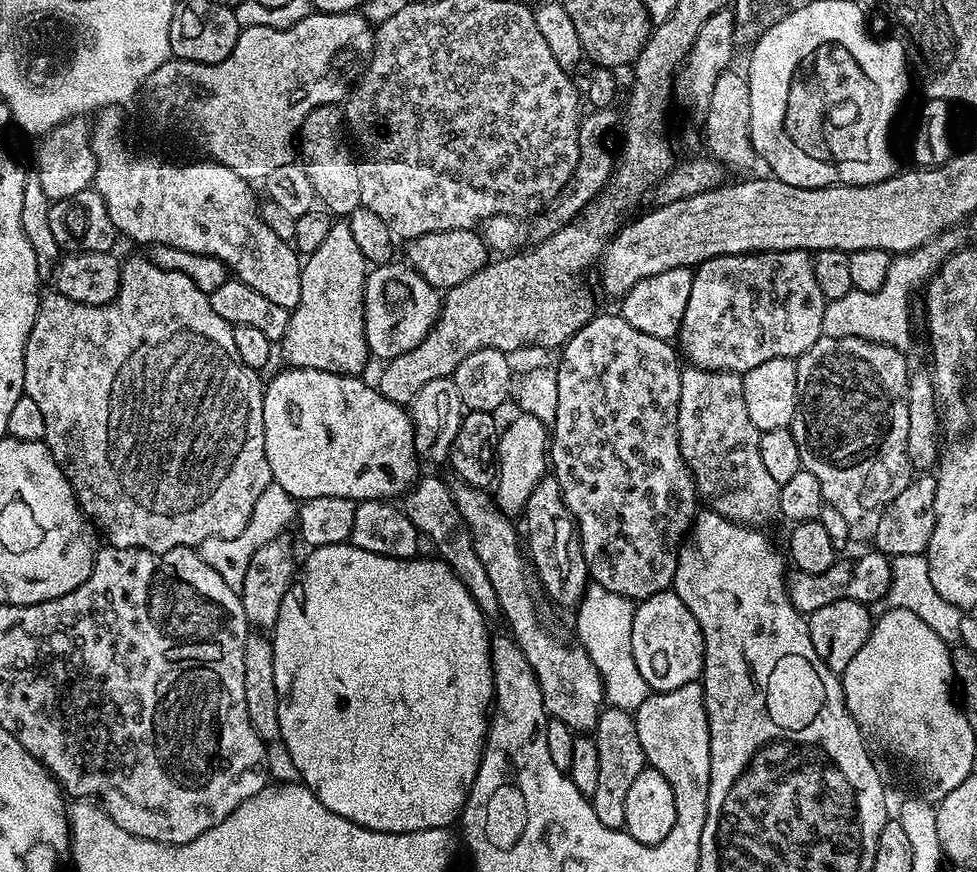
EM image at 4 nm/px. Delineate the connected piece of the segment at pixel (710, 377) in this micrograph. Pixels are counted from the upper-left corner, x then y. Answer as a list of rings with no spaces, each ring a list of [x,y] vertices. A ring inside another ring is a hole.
[[[685,367],[680,373],[678,446],[692,475],[699,503],[730,522],[763,529],[780,516],[780,484],[770,478],[760,453],[760,434],[746,414],[743,375]]]

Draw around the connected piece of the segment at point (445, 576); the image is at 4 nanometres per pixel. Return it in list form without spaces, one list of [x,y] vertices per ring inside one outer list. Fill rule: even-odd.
[[[345,542],[345,543],[343,543],[343,544],[335,544],[335,545],[334,545],[334,546],[322,546],[322,547],[321,547],[321,548],[313,548],[313,549],[311,549],[311,551],[309,551],[309,552],[308,552],[308,553],[307,553],[307,554],[308,554],[308,555],[309,555],[309,556],[308,556],[308,557],[306,557],[306,558],[305,558],[305,560],[304,560],[304,564],[303,564],[303,560],[302,560],[302,567],[301,567],[301,568],[300,568],[300,569],[299,569],[299,572],[298,572],[298,579],[297,579],[297,580],[296,580],[296,581],[295,581],[295,583],[293,583],[293,585],[292,585],[292,587],[291,587],[291,588],[289,588],[289,589],[288,589],[288,593],[287,593],[287,594],[286,594],[286,598],[285,598],[285,599],[284,599],[284,601],[283,601],[283,602],[282,602],[282,610],[281,610],[281,611],[280,611],[280,613],[279,613],[279,614],[278,614],[278,622],[277,622],[277,623],[276,623],[276,626],[275,626],[275,628],[273,628],[273,629],[271,629],[271,632],[270,632],[270,639],[271,639],[271,642],[272,642],[272,649],[273,649],[273,650],[274,650],[274,686],[278,686],[278,726],[279,726],[279,727],[280,727],[280,740],[281,740],[281,741],[282,741],[282,745],[283,745],[283,744],[284,744],[284,748],[285,748],[285,750],[286,750],[286,751],[288,751],[288,756],[289,756],[289,758],[290,758],[290,759],[292,759],[292,764],[293,764],[293,766],[294,766],[294,767],[296,767],[296,768],[297,768],[297,770],[298,770],[298,771],[300,771],[300,776],[301,776],[301,777],[300,777],[300,776],[299,776],[299,779],[300,779],[300,780],[301,780],[301,781],[303,781],[303,783],[304,783],[304,784],[305,784],[305,785],[306,785],[306,787],[307,787],[307,788],[309,788],[309,790],[310,790],[310,791],[311,791],[311,792],[312,792],[312,793],[313,793],[313,794],[314,794],[314,795],[316,795],[316,797],[317,797],[317,798],[318,798],[318,802],[322,802],[322,806],[326,806],[326,810],[330,810],[330,811],[331,811],[331,812],[333,812],[333,813],[334,813],[334,814],[342,814],[342,818],[346,818],[346,819],[347,819],[347,820],[349,820],[349,821],[350,821],[350,822],[354,822],[354,823],[355,823],[355,824],[357,824],[357,825],[358,825],[358,826],[362,826],[362,827],[363,827],[363,828],[369,828],[369,829],[370,829],[370,830],[374,830],[374,831],[375,831],[375,832],[413,832],[413,831],[414,831],[414,830],[426,830],[426,829],[427,829],[427,828],[448,828],[448,827],[449,827],[449,826],[452,826],[452,825],[455,825],[455,824],[456,824],[456,823],[457,823],[457,820],[458,820],[458,817],[459,817],[459,815],[460,815],[460,813],[461,813],[461,812],[463,812],[463,811],[464,811],[464,804],[465,804],[465,802],[467,802],[467,800],[468,800],[468,795],[469,795],[469,794],[470,794],[470,790],[471,790],[471,789],[472,789],[472,787],[473,787],[473,786],[474,786],[474,778],[475,778],[475,777],[476,777],[476,775],[477,775],[477,774],[478,774],[478,766],[479,766],[479,765],[480,765],[480,759],[481,759],[481,758],[483,758],[483,756],[484,756],[484,738],[485,738],[485,736],[487,736],[487,735],[488,735],[488,721],[489,721],[489,719],[490,719],[490,709],[491,709],[491,706],[492,706],[492,702],[493,702],[493,699],[494,699],[494,689],[493,689],[493,686],[492,686],[492,646],[491,646],[491,643],[490,643],[490,631],[489,631],[489,632],[488,632],[488,628],[487,628],[487,626],[486,626],[486,625],[484,625],[484,623],[486,623],[486,617],[485,617],[485,615],[484,615],[484,613],[483,613],[483,612],[481,612],[481,611],[480,611],[480,608],[479,608],[479,607],[478,607],[478,605],[477,605],[477,604],[476,604],[476,603],[475,603],[475,602],[474,602],[474,598],[470,598],[470,590],[466,590],[466,586],[462,586],[462,582],[461,582],[461,581],[460,581],[460,579],[459,579],[459,578],[458,578],[458,577],[457,577],[457,576],[456,576],[456,575],[455,575],[455,574],[454,574],[454,570],[450,570],[450,566],[449,566],[449,565],[448,565],[448,564],[445,564],[445,563],[444,563],[444,561],[443,561],[443,560],[441,560],[441,559],[439,559],[439,558],[431,558],[431,559],[432,559],[432,560],[420,560],[420,559],[421,559],[421,558],[413,558],[413,559],[410,559],[410,560],[399,560],[399,559],[398,559],[398,558],[390,558],[390,557],[389,557],[389,556],[383,556],[383,555],[382,555],[382,554],[374,554],[374,553],[373,553],[373,552],[371,552],[371,551],[370,551],[370,550],[362,550],[362,549],[361,549],[361,548],[359,548],[359,547],[358,547],[358,546],[354,546],[354,545],[353,545],[353,544],[352,544],[352,543],[350,543],[350,542]]]

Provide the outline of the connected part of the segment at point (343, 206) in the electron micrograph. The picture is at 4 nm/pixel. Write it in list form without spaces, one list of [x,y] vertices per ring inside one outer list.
[[[327,104],[306,114],[298,133],[298,160],[304,165],[310,182],[314,182],[317,201],[336,218],[348,218],[355,208],[361,207],[362,182],[358,182],[360,166],[353,149],[350,144],[348,149],[347,143],[343,107]]]

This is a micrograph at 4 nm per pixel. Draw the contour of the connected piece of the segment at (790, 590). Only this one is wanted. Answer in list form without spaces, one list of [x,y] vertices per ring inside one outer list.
[[[871,550],[857,560],[837,559],[822,574],[806,574],[789,571],[786,576],[786,591],[790,602],[801,614],[811,614],[822,610],[822,606],[830,606],[830,602],[853,600],[859,604],[875,605],[875,600],[883,601],[892,584],[892,565],[889,557],[879,550]]]

